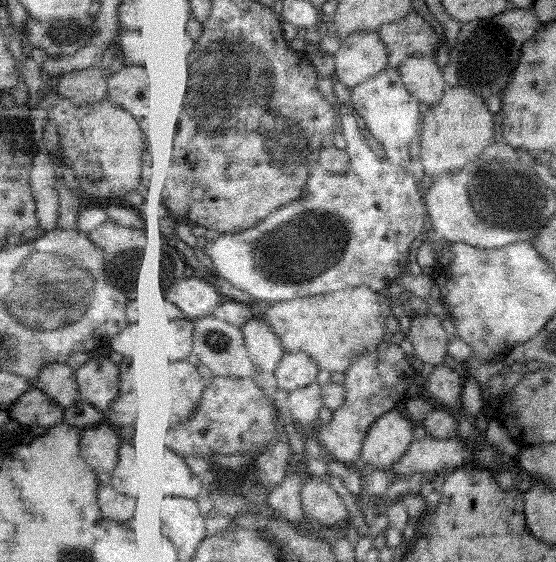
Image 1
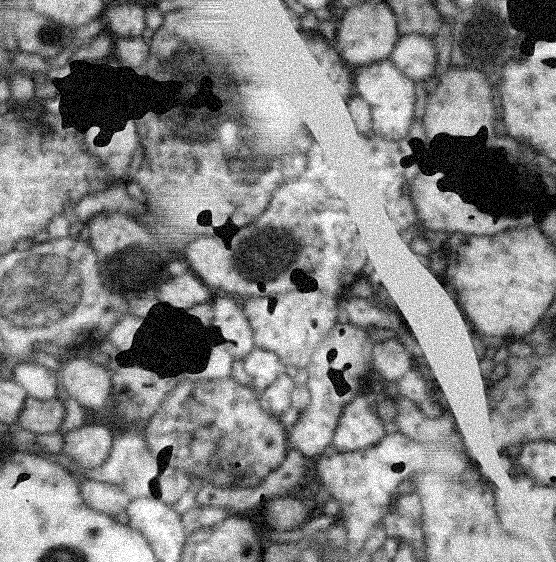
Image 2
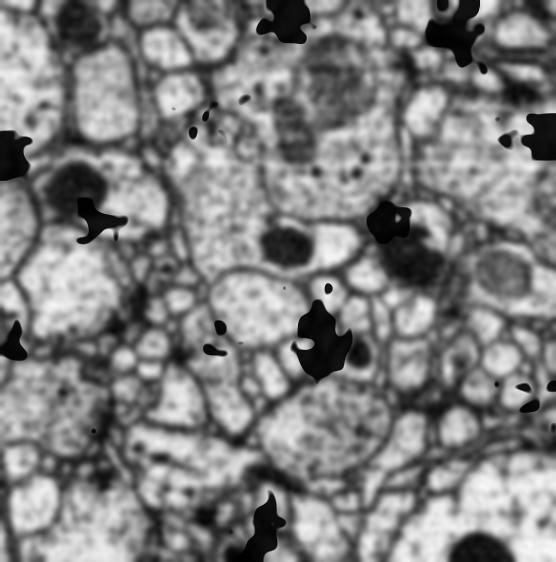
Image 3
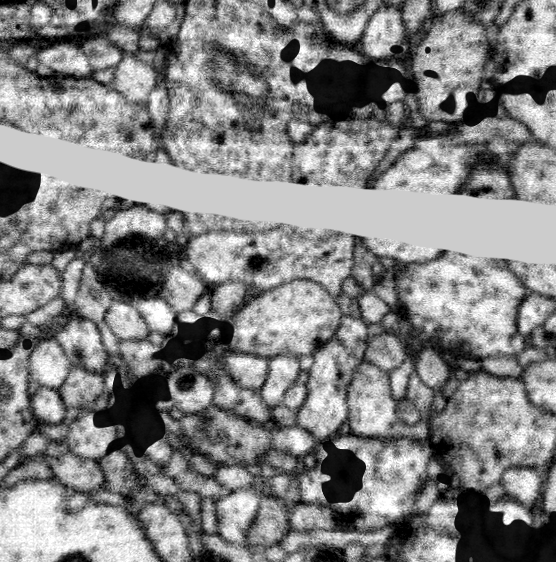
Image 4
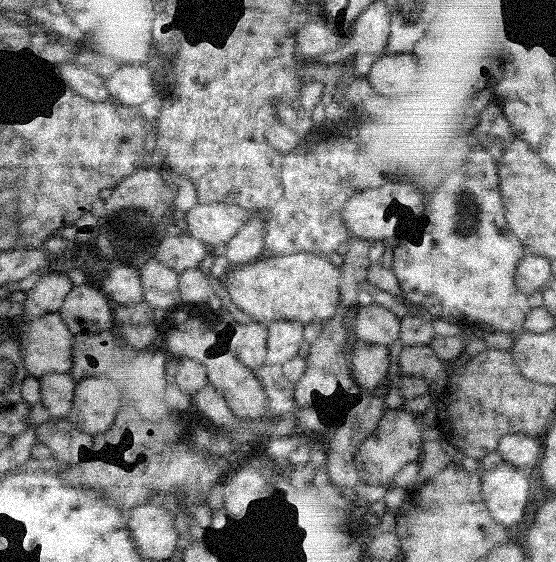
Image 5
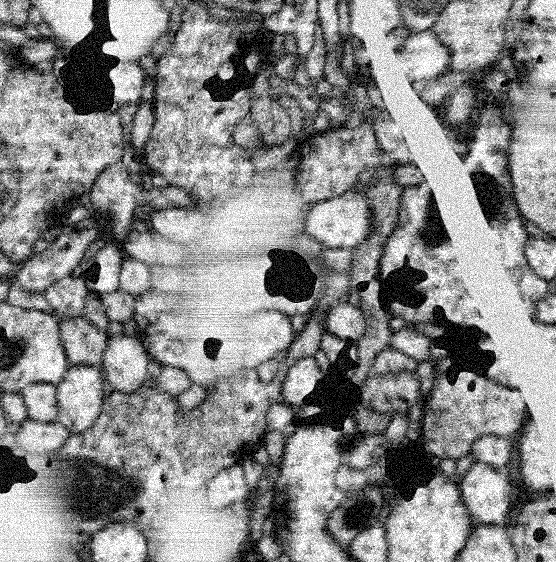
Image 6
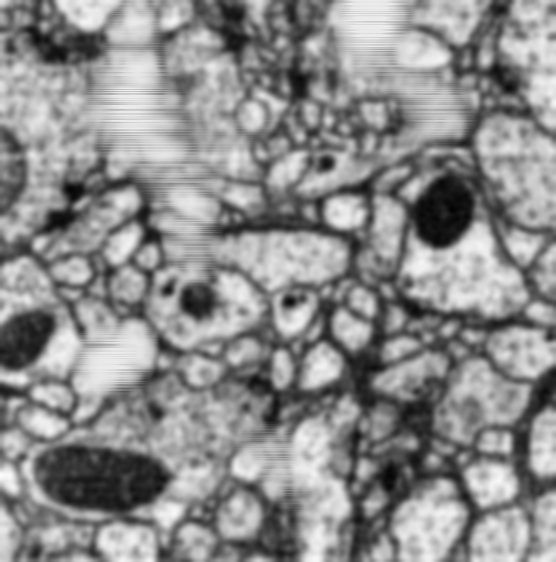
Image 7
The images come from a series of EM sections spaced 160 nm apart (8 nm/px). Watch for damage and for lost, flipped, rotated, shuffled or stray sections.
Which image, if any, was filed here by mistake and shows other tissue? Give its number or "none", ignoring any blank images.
none

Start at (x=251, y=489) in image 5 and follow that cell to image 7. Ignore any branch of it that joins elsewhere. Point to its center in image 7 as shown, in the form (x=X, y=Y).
(x=249, y=464)

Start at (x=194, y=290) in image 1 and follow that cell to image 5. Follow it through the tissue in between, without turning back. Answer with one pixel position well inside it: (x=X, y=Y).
(x=181, y=253)

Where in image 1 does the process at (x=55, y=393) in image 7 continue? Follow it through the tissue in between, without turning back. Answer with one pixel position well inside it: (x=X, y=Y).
(x=2, y=389)

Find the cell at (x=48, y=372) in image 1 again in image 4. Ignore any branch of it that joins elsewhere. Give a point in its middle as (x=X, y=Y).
(x=49, y=365)

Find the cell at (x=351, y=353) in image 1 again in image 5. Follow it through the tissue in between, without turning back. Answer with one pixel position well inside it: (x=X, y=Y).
(x=301, y=287)

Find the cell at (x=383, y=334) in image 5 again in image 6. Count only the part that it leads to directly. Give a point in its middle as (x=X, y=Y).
(x=348, y=324)

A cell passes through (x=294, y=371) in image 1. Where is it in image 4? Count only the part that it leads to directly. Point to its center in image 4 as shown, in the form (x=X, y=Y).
(x=250, y=372)

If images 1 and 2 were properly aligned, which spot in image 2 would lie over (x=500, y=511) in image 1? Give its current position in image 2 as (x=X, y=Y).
(x=483, y=514)

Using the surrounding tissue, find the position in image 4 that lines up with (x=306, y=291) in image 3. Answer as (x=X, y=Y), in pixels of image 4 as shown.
(x=244, y=317)

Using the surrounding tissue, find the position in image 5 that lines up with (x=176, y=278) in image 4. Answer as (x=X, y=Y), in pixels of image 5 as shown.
(x=181, y=254)

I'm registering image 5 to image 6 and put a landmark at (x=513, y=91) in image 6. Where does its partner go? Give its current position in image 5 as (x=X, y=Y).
(x=491, y=99)

